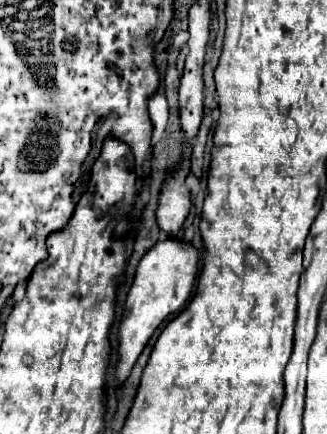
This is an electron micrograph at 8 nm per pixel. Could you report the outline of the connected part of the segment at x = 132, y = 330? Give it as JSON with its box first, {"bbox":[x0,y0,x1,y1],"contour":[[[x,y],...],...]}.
{"bbox":[115,238,197,386],"contour":[[[165,238],[157,242],[141,258],[133,278],[133,286],[127,294],[123,318],[119,324],[119,348],[117,348],[119,360],[115,368],[117,386],[121,386],[129,378],[133,364],[137,362],[139,354],[143,352],[145,344],[149,342],[153,332],[159,328],[159,324],[167,320],[173,312],[183,310],[183,306],[187,304],[193,292],[195,278],[197,278],[197,250],[191,244],[183,242],[181,238],[175,238],[175,240]]]}

